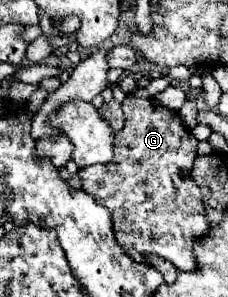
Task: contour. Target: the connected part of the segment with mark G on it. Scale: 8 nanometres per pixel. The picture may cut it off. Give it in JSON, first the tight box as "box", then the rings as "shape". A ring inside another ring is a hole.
{"box":[80,97,212,273],"shape":[[[126,97],[124,99],[124,127],[116,135],[116,161],[112,165],[92,165],[88,169],[80,169],[82,189],[96,197],[96,201],[110,209],[112,229],[116,241],[122,249],[136,249],[138,253],[156,253],[166,261],[174,263],[184,273],[198,271],[198,263],[194,257],[194,243],[204,239],[212,225],[206,219],[202,189],[196,185],[192,177],[192,165],[198,157],[196,153],[196,137],[182,125],[178,111],[158,105],[154,99],[142,97]]]}

